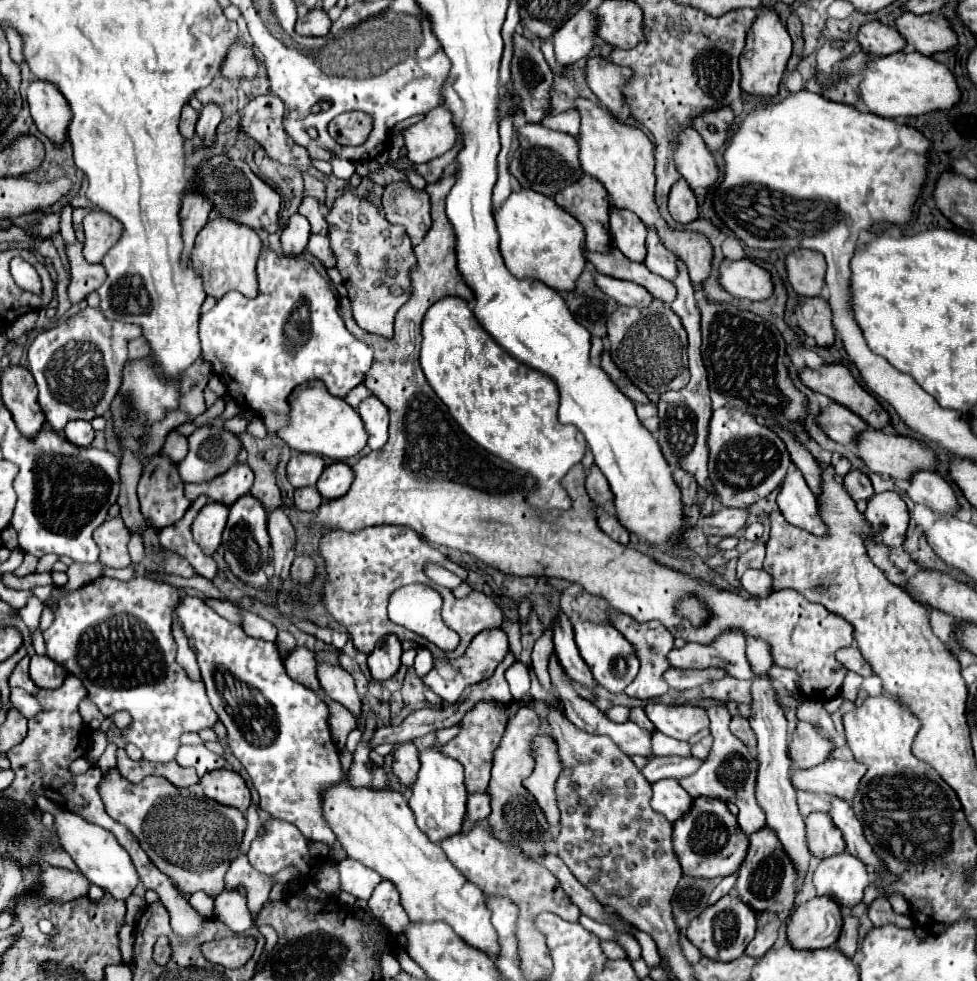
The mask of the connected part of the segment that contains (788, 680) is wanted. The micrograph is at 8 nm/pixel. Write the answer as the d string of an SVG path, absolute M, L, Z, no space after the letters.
M772 667L770 669L770 679L772 681L780 681L788 691L800 691L800 675L792 669L780 669L780 667Z

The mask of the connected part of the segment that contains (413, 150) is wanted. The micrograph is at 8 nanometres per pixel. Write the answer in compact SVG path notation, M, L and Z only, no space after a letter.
M444 105L428 111L420 123L404 129L404 141L408 159L414 163L428 163L444 155L456 143L452 113Z

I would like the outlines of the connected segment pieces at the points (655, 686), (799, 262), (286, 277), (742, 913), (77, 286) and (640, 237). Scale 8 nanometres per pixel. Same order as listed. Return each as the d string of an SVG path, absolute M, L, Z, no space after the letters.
M612 613L612 625L618 627L618 631L636 647L638 659L640 659L640 671L636 679L626 687L628 697L638 697L638 699L654 699L664 693L668 693L668 683L664 681L664 671L670 667L666 655L672 651L674 637L672 633L658 621L648 621L648 623L636 623L634 619L626 617L624 613Z
M794 249L786 257L788 281L802 297L816 297L824 287L826 261L824 255L810 249Z
M262 249L256 275L260 283L260 293L256 299L246 299L242 293L230 291L200 317L202 359L206 359L214 367L216 375L224 379L232 399L238 405L250 407L264 421L268 431L276 433L288 421L288 395L294 391L294 387L312 379L320 379L326 383L332 395L344 397L350 389L364 381L366 371L372 365L374 351L346 331L346 325L338 315L336 293L308 261L300 257L278 255L272 249Z
M730 893L722 899L718 899L714 905L710 905L698 919L694 919L688 929L686 937L700 949L700 953L708 959L718 959L718 961L734 961L738 959L746 945L752 941L756 931L756 913L738 899L738 895Z
M82 243L66 245L68 259L70 259L70 271L72 271L72 279L68 285L68 297L72 305L80 303L88 293L96 291L106 281L106 269L102 265L88 263L82 257L80 247Z
M612 207L610 233L614 245L632 261L642 263L646 259L646 225L630 211Z

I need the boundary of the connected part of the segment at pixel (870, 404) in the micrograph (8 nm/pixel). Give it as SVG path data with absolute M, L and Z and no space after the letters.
M824 365L820 369L804 369L802 383L816 393L828 395L836 403L848 407L858 417L862 417L870 427L884 429L890 425L890 417L884 407L870 395L844 365Z

